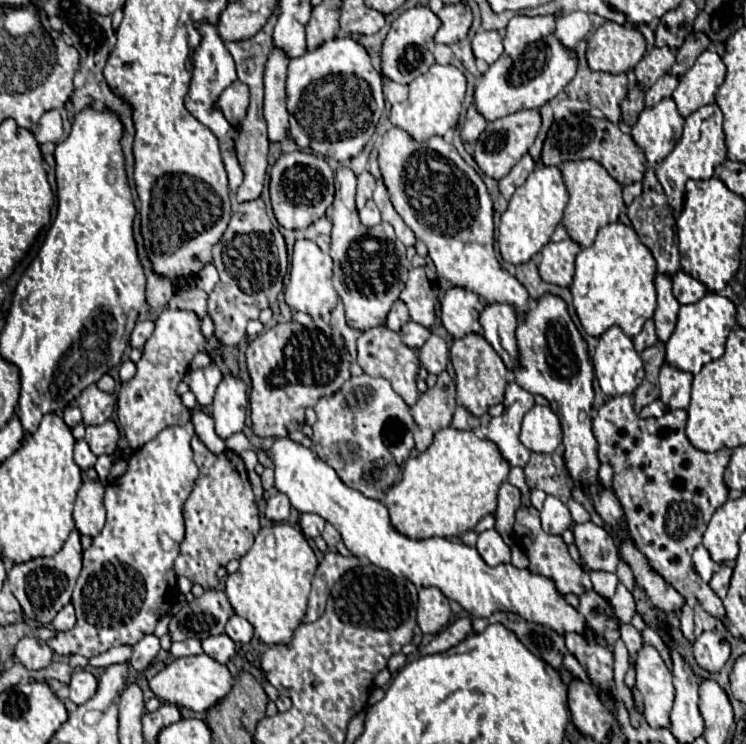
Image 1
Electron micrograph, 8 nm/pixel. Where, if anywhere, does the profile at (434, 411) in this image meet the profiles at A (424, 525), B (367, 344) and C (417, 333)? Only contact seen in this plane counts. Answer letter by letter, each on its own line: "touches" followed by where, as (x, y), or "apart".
A: touches (434, 436)
B: touches (417, 401)
C: apart

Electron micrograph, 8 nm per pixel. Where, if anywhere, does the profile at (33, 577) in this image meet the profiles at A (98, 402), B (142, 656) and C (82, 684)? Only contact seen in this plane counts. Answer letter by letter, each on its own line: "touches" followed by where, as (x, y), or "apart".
A: apart
B: apart
C: apart

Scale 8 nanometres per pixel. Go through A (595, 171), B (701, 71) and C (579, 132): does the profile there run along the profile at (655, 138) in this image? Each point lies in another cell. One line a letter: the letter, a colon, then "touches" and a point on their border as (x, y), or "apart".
A: apart
B: touches (677, 108)
C: touches (639, 148)

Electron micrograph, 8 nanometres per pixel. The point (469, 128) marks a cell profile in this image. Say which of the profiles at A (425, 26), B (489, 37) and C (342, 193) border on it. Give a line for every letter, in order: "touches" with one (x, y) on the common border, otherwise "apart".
A: apart
B: apart
C: apart

